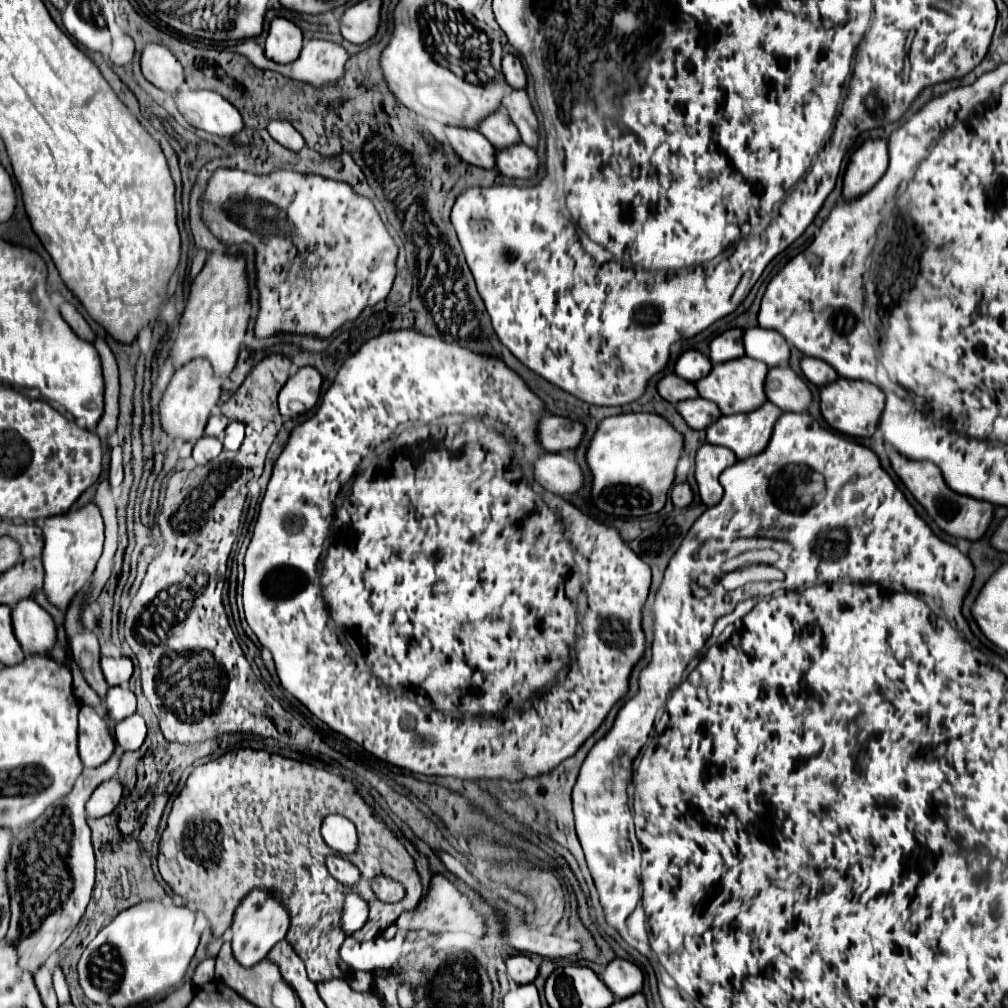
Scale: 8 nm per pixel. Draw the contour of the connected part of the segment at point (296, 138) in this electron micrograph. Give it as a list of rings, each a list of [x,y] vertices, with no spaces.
[[[272,119],[268,123],[268,133],[284,147],[288,147],[290,151],[300,151],[306,143],[304,143],[304,137],[294,129],[294,125],[286,119]]]

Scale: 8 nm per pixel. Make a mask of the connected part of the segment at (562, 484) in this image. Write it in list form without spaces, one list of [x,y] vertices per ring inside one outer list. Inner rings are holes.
[[[542,453],[534,463],[534,481],[546,491],[566,495],[582,487],[582,471],[574,459],[562,453]]]

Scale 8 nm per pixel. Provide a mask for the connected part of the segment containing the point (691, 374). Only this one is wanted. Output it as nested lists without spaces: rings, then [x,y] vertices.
[[[684,351],[680,355],[680,359],[676,361],[676,367],[674,367],[674,373],[690,383],[696,383],[698,379],[706,377],[712,369],[712,363],[708,357],[704,357],[700,351]]]

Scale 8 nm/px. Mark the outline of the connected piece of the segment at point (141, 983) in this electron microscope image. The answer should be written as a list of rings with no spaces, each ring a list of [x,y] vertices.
[[[142,901],[112,919],[84,949],[78,961],[78,977],[84,995],[94,1003],[132,1007],[176,987],[196,953],[200,933],[194,929],[194,911]]]

